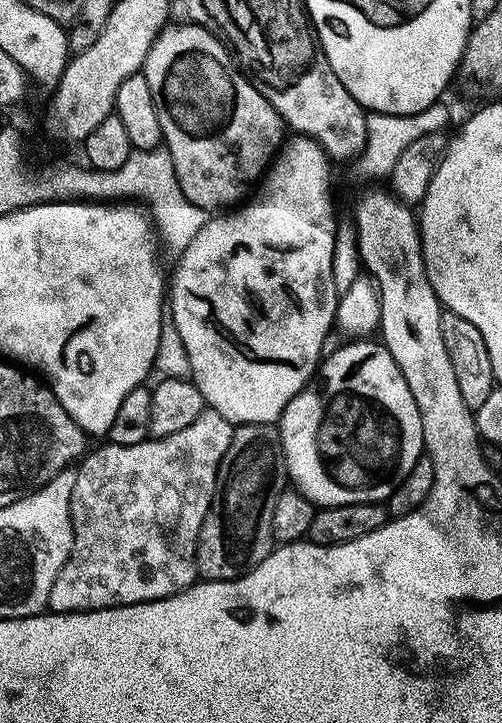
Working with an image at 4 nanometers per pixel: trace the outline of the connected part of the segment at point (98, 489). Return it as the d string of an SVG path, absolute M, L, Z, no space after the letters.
M205 410L198 418L198 422L186 426L186 430L178 430L178 434L157 436L142 442L138 446L118 446L111 442L104 442L101 448L96 448L93 452L91 449L79 461L78 467L75 469L76 481L72 491L72 533L74 534L74 542L67 562L62 566L58 578L54 578L54 586L50 590L50 598L48 599L48 608L53 612L93 612L103 608L130 606L131 604L141 604L142 602L161 600L167 596L173 596L197 583L196 551L199 548L200 531L206 522L208 511L214 506L216 486L220 478L220 463L230 446L233 427L234 425L226 418L222 418L222 414Z

